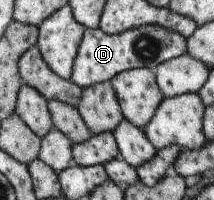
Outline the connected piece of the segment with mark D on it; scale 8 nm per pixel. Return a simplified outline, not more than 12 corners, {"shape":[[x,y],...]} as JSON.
{"shape":[[153,24],[118,34],[85,28],[70,80],[85,89],[185,54]]}

